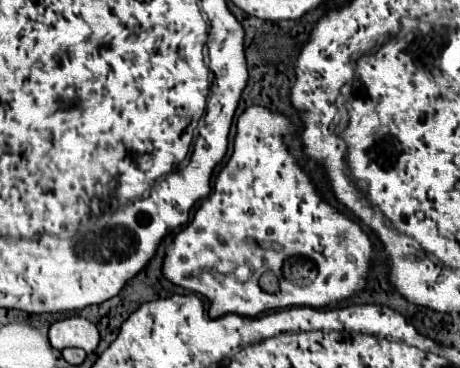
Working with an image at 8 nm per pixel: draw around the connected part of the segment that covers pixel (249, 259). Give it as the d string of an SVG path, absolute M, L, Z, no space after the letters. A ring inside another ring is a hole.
M262 105L248 107L240 115L240 127L234 139L234 153L224 169L218 173L214 193L210 193L208 199L202 201L192 223L188 223L166 247L166 259L162 265L166 279L174 285L208 297L212 303L210 317L218 317L224 313L256 317L272 309L296 305L328 307L352 297L366 287L372 241L348 215L326 205L326 201L318 195L314 183L296 165L296 159L286 147L288 135L292 135L294 131L296 129L288 121L288 117L268 111ZM266 271L278 275L280 289L276 293L266 293L258 285L260 275Z

